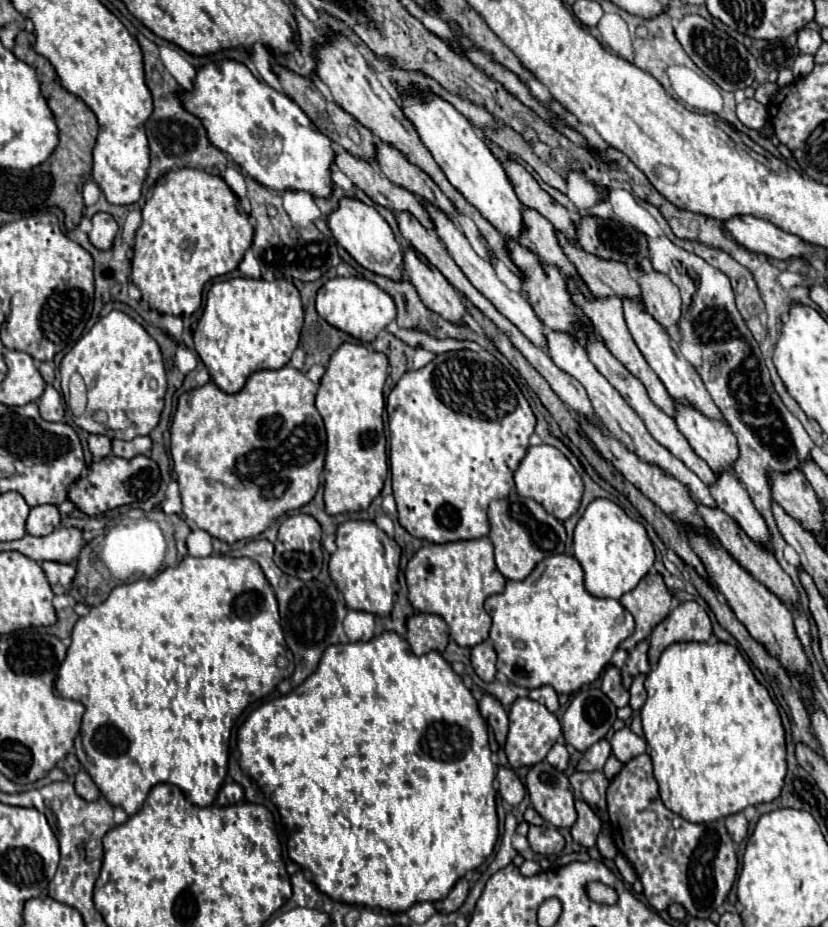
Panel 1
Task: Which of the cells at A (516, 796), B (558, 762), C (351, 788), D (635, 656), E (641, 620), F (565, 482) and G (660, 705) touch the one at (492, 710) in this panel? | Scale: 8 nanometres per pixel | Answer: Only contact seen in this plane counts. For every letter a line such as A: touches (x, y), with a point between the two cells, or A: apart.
A: apart
B: apart
C: touches (480, 713)
D: apart
E: apart
F: apart
G: apart

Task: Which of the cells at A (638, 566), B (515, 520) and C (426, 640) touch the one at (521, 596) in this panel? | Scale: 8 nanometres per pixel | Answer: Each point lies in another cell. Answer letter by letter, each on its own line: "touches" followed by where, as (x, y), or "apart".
A: touches (584, 585)
B: touches (534, 567)
C: apart

